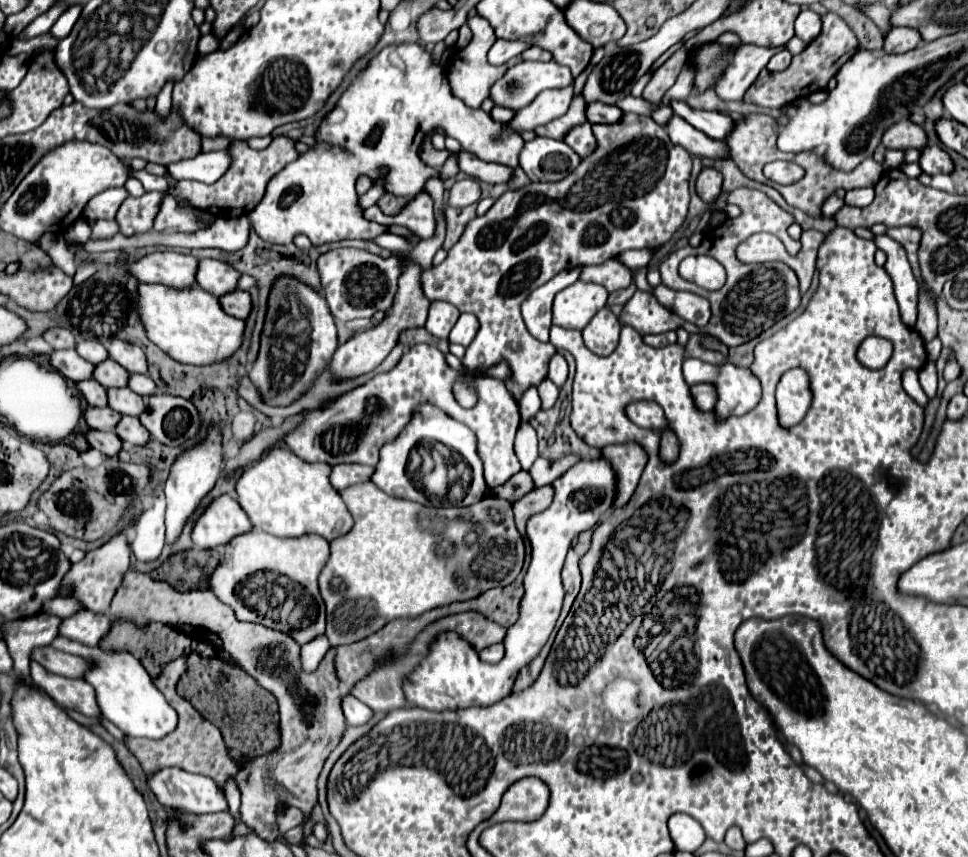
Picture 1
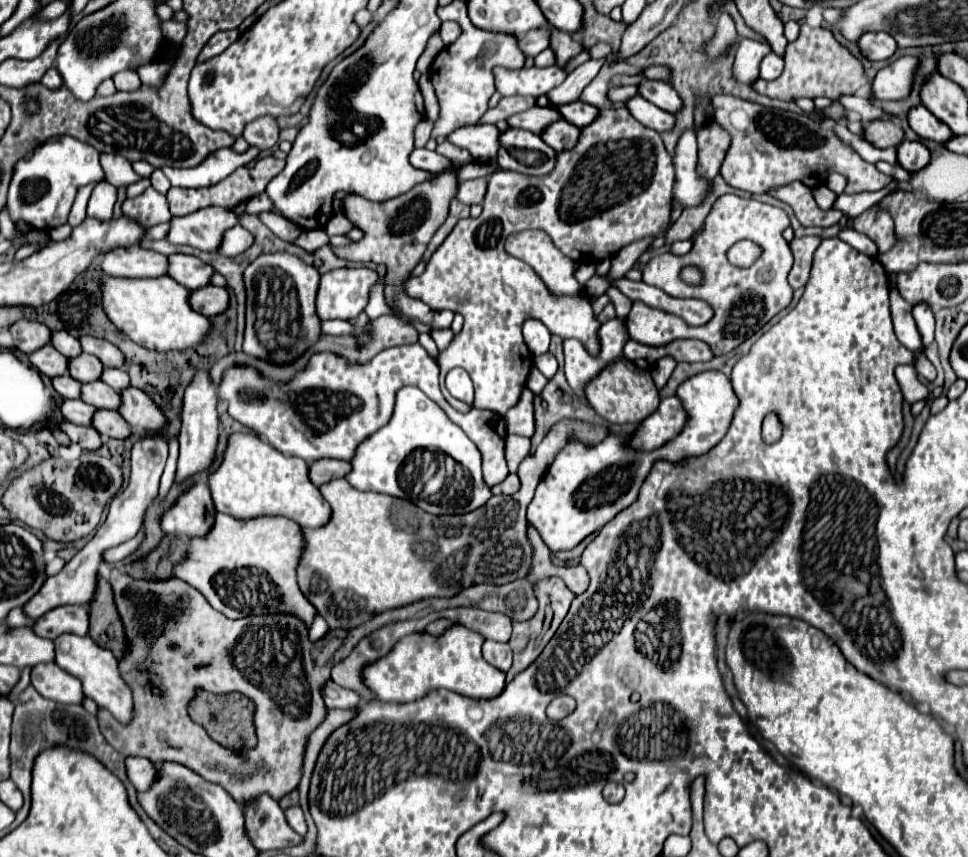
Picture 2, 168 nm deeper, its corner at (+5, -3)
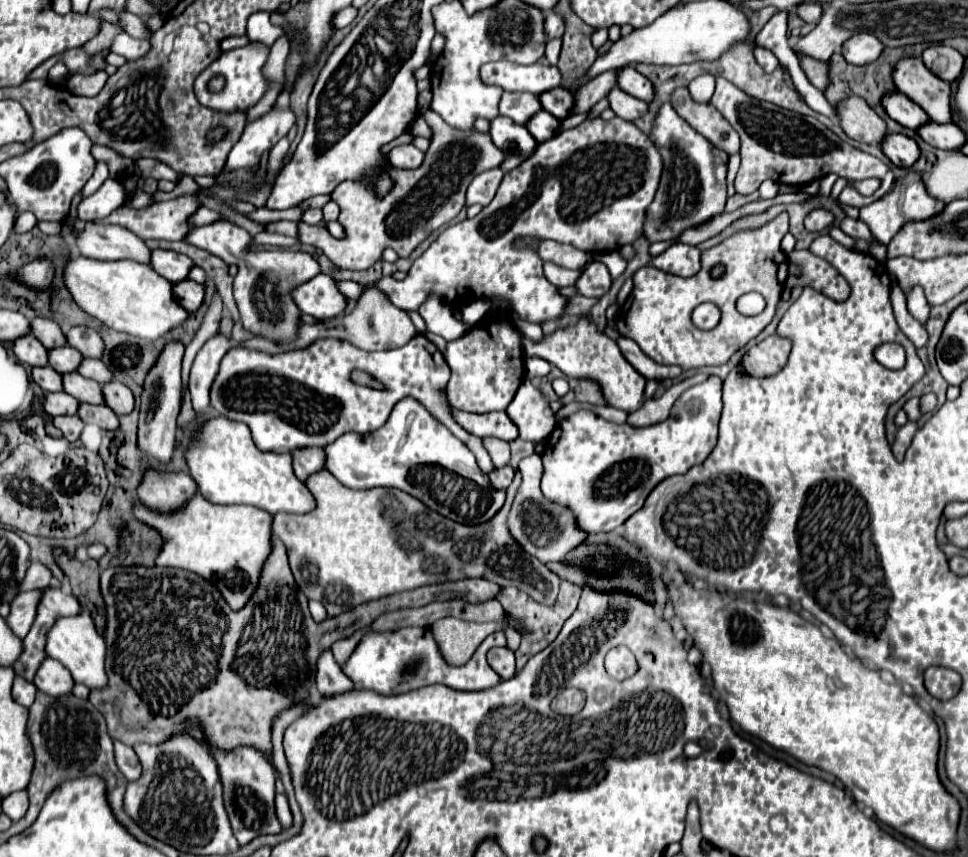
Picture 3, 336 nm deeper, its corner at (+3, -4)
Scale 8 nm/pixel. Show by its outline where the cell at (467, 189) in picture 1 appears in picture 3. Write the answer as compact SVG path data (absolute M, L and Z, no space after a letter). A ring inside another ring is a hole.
M495 168L495 170L487 170L479 176L475 176L475 180L471 182L471 186L467 190L467 206L471 206L471 204L487 206L493 200L495 192L503 180L503 174L505 172L501 168Z

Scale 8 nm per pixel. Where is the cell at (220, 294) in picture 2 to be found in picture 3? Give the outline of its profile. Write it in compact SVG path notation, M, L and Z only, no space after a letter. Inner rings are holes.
M189 278L173 284L171 290L173 290L175 300L177 300L187 312L197 310L197 308L201 306L201 302L203 302L203 292L205 292L203 286L197 284L197 282L193 282L193 280L189 280Z

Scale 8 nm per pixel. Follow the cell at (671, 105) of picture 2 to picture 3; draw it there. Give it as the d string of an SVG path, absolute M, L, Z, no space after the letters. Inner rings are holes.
M625 66L625 68L617 70L617 86L623 92L627 92L639 100L645 100L645 102L653 100L651 82L645 80L633 66Z

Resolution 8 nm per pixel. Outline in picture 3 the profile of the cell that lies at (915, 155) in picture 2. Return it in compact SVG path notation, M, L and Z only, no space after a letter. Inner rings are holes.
M887 134L881 142L881 150L895 166L901 168L911 168L919 154L917 142L905 134Z

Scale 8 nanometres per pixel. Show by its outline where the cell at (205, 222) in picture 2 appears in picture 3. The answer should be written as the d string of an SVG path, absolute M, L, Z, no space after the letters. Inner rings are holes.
M219 220L209 226L195 226L185 238L193 246L199 246L215 256L219 256L227 264L237 266L233 294L241 312L241 322L245 330L253 334L261 334L275 342L289 342L295 338L299 328L297 306L291 298L291 290L315 274L319 274L317 260L303 250L253 250L249 232L231 224L229 220Z

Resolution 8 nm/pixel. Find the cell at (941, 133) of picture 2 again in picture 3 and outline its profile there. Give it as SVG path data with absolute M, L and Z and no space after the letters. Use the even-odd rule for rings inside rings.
M887 92L881 98L881 106L891 120L899 122L905 128L915 130L917 126L921 126L921 122L929 122L929 118L923 114L923 110L909 98L905 98L905 94L901 94L901 92Z

